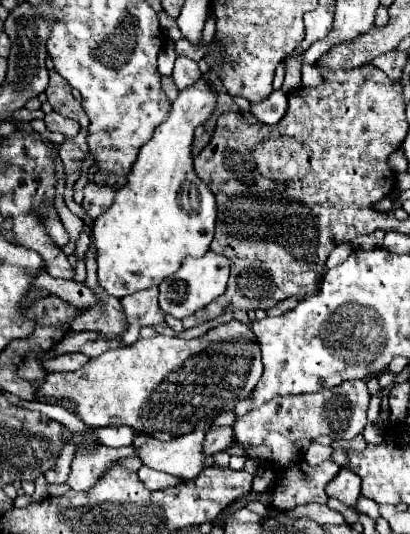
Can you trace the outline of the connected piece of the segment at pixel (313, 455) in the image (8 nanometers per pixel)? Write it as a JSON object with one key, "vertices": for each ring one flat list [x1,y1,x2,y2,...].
{"vertices":[[312,441,312,445,310,445,310,449,306,451,304,459,308,461,308,465,320,465,320,461,324,461,324,459,328,461,330,455,332,455,332,447,324,447,324,445,320,445,318,441]]}

